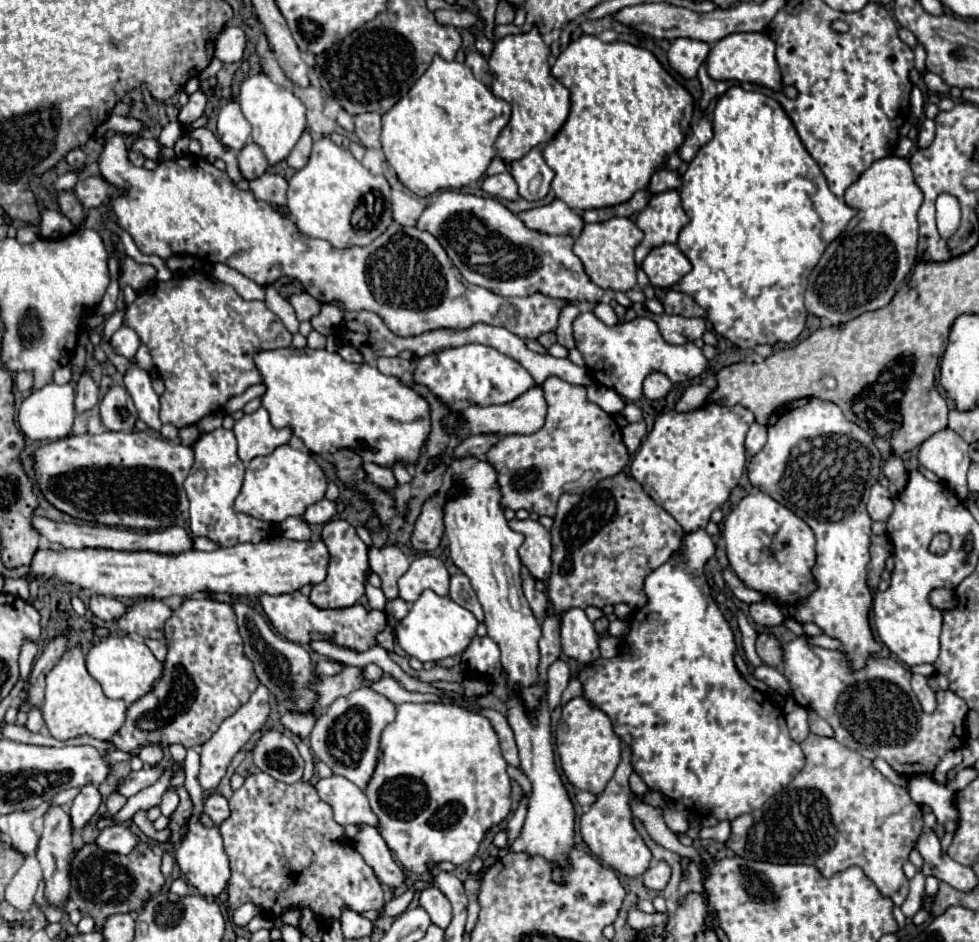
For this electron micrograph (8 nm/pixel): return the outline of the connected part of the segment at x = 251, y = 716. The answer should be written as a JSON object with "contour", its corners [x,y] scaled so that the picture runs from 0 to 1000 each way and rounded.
{"contour":[[[265,727],[263,734],[256,738],[256,742],[254,742],[240,759],[232,761],[232,763],[224,770],[224,774],[220,776],[220,780],[218,780],[211,789],[205,791],[205,816],[203,816],[203,825],[201,825],[201,827],[203,827],[203,831],[205,831],[205,835],[207,835],[209,840],[222,838],[222,833],[224,833],[224,829],[228,827],[228,823],[230,823],[230,818],[232,818],[236,806],[246,797],[246,793],[248,793],[263,776],[269,774],[269,770],[273,768],[273,761],[275,761],[275,744],[273,744],[273,742],[275,742],[273,729]]]}

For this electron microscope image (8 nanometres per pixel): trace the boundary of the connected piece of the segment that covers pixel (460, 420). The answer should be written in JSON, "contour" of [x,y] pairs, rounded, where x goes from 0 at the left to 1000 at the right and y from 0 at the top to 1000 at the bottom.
{"contour":[[[546,409],[544,413],[540,413],[538,417],[534,417],[532,421],[528,421],[522,428],[514,428],[514,430],[497,430],[497,432],[475,432],[471,436],[459,436],[450,449],[453,449],[453,458],[465,464],[479,464],[479,462],[522,462],[522,460],[546,460],[549,455],[555,453],[555,443],[559,438],[559,428],[555,421],[555,413],[551,409]]]}

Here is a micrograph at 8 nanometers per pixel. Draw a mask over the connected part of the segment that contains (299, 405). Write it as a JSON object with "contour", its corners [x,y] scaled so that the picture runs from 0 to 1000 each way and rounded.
{"contour":[[[301,368],[291,370],[271,370],[258,377],[260,390],[269,400],[269,409],[273,415],[267,421],[267,430],[273,434],[277,449],[281,453],[295,453],[299,462],[307,464],[312,475],[322,483],[336,483],[346,477],[365,477],[371,489],[379,489],[385,494],[399,494],[403,489],[424,492],[436,462],[440,458],[438,447],[438,430],[432,421],[428,421],[422,413],[408,407],[406,400],[391,398],[385,390],[375,385],[354,385],[346,375],[336,375],[332,370],[316,370],[312,373]]]}

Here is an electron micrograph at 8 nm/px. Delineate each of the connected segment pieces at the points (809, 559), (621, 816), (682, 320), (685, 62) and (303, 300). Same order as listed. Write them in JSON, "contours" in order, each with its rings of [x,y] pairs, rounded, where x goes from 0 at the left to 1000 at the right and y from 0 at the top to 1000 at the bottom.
{"contours":[[[[783,523],[761,525],[739,553],[736,568],[743,576],[747,604],[765,625],[781,630],[783,638],[808,642],[832,625],[828,613],[828,600],[832,600],[832,568],[822,553]]],[[[636,791],[634,797],[634,810],[626,823],[626,827],[620,831],[618,840],[610,846],[610,850],[604,855],[604,859],[600,863],[596,863],[593,867],[593,886],[598,891],[598,895],[602,897],[602,901],[624,923],[628,923],[630,927],[638,929],[638,931],[653,931],[661,925],[663,916],[665,916],[665,903],[661,901],[661,897],[657,895],[657,891],[653,889],[653,884],[649,882],[645,869],[645,857],[642,857],[642,848],[645,848],[645,838],[642,838],[642,823],[645,823],[647,814],[645,814],[645,793]]],[[[647,322],[645,327],[653,337],[665,337],[681,364],[702,364],[717,359],[721,351],[721,342],[718,338],[702,338],[698,334],[666,333],[654,322]]],[[[692,39],[692,41],[687,41],[687,46],[685,46],[683,54],[681,54],[681,63],[683,63],[683,69],[694,80],[706,84],[706,82],[712,80],[712,73],[716,71],[720,61],[724,58],[724,52],[726,50],[720,44]]],[[[305,311],[301,315],[295,315],[295,322],[299,324],[299,328],[303,332],[303,341],[316,341],[318,337],[326,334],[326,330],[328,330],[328,322],[322,320],[316,311]]]]}

